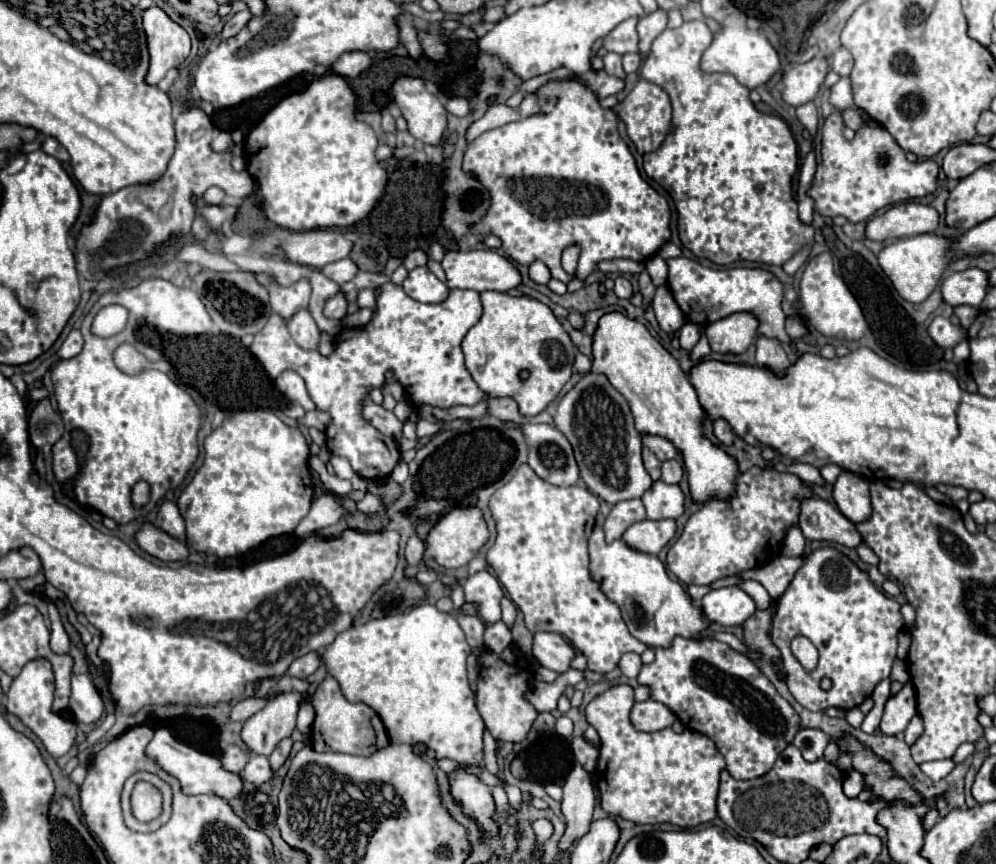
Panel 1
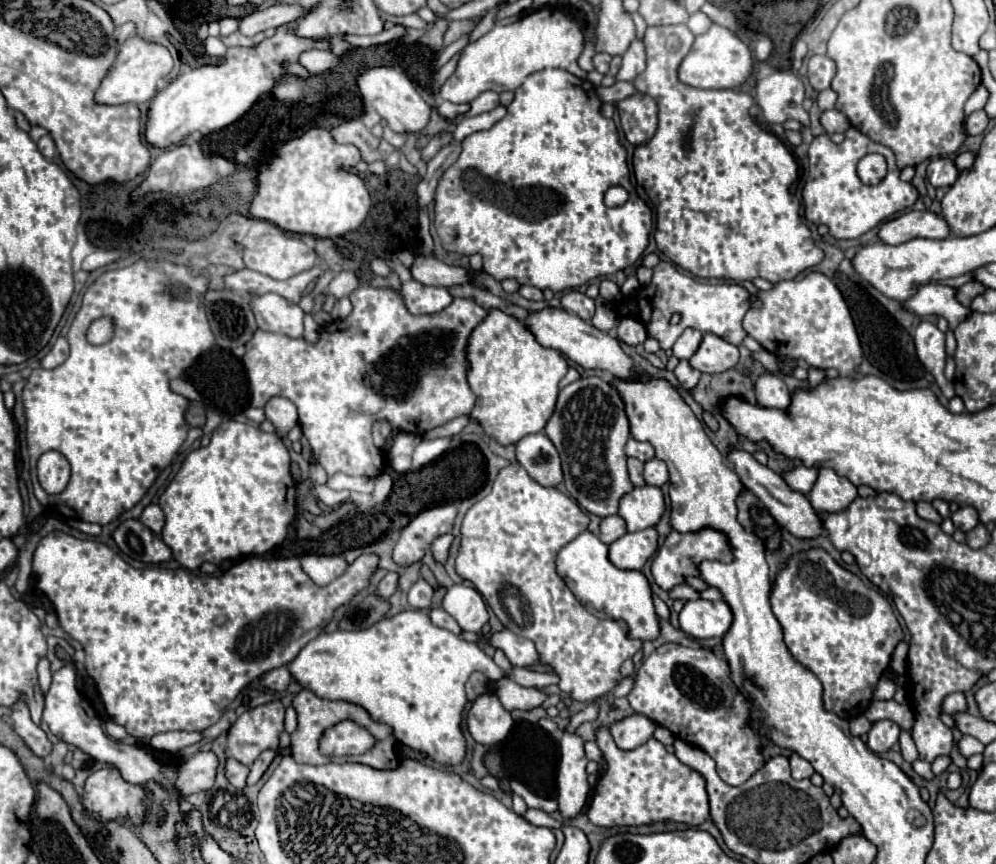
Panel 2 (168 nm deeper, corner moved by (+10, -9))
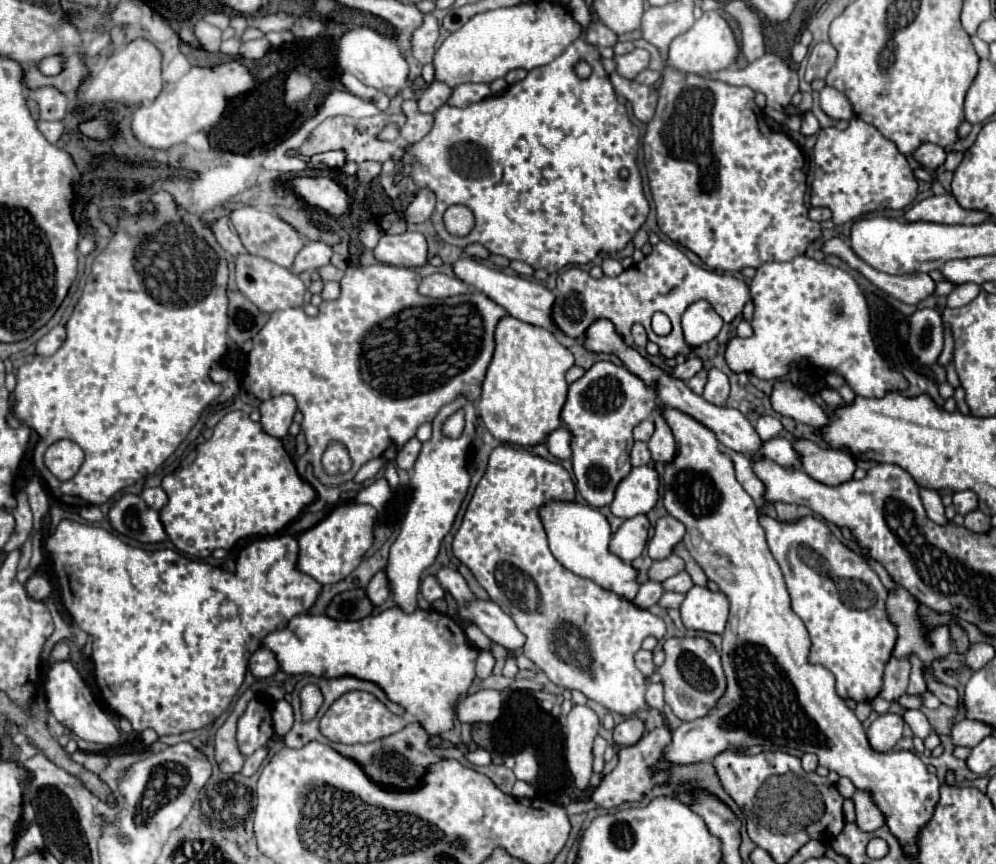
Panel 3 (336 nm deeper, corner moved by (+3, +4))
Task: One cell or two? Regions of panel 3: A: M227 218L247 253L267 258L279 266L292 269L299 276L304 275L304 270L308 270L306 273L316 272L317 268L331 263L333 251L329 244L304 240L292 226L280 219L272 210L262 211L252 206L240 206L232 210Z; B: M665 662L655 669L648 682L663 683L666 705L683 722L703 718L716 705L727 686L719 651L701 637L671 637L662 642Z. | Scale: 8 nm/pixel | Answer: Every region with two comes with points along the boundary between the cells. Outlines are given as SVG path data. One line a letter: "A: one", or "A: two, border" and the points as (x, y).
A: two, border (306, 241), (295, 255), (291, 268)
B: one

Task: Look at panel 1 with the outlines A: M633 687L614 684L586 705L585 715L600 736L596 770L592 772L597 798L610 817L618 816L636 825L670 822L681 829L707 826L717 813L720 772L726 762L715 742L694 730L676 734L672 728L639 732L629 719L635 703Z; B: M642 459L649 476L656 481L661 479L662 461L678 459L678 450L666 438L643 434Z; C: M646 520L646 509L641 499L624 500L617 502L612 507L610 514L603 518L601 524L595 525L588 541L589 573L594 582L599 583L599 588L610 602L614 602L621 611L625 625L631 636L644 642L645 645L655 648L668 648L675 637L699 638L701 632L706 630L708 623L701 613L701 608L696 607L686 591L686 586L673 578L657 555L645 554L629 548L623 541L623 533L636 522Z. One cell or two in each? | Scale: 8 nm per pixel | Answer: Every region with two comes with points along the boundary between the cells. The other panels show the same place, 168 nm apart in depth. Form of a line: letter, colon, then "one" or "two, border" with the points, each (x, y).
A: one
B: two, border (642, 447), (645, 446), (661, 461)
C: two, border (601, 524), (603, 536), (608, 542), (618, 538), (621, 539)

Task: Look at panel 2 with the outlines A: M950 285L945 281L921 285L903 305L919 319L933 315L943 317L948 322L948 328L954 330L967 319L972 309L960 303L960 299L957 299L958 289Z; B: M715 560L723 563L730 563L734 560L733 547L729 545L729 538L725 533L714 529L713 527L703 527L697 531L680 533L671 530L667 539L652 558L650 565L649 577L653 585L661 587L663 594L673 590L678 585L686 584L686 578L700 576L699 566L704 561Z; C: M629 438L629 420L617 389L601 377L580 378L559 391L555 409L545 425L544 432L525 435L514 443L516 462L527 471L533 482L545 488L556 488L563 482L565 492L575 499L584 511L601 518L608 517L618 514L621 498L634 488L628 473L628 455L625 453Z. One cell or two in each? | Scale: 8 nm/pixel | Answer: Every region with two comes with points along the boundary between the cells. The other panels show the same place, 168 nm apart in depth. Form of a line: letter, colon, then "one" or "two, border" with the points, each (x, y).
A: one
B: one
C: two, border (544, 432), (559, 455), (563, 475), (562, 481)

